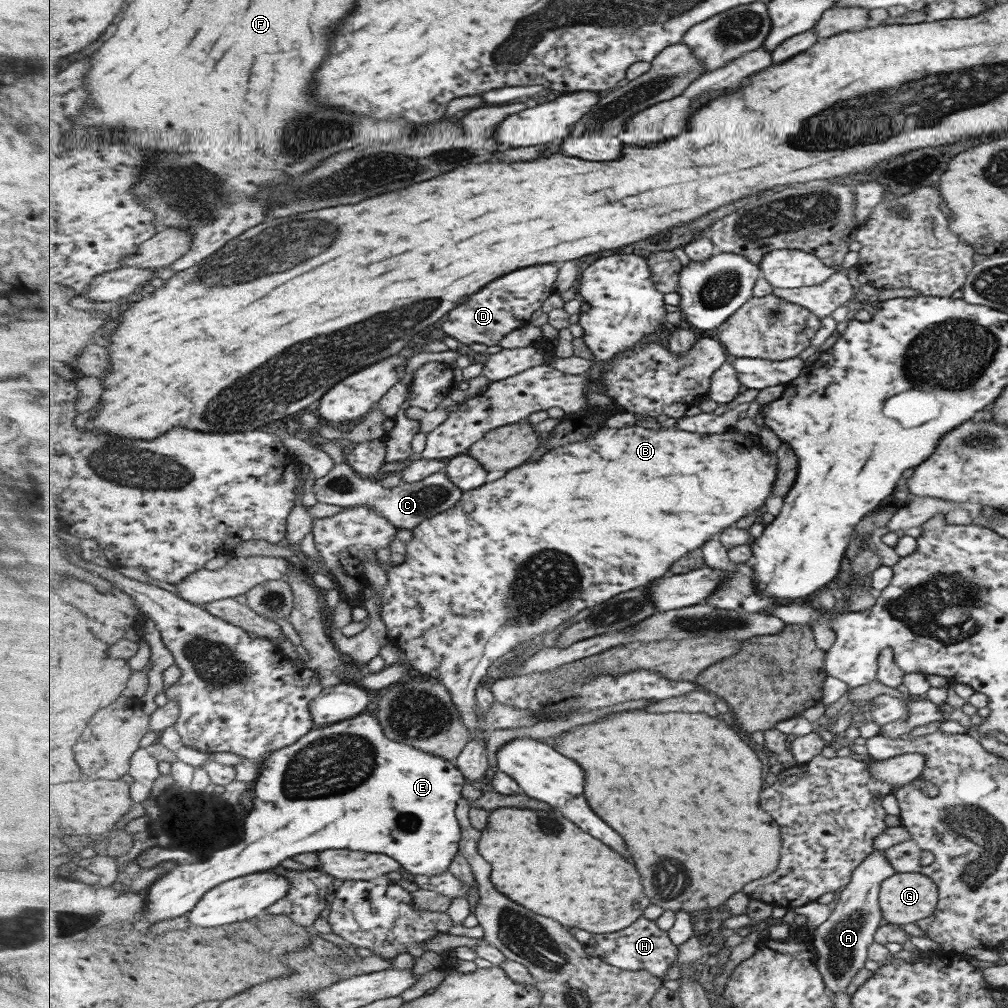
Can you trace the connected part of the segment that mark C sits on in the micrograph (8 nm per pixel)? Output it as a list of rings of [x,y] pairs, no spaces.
[[[347,462],[335,465],[327,475],[317,478],[312,486],[313,494],[319,502],[343,507],[369,507],[373,508],[398,528],[413,529],[423,520],[433,518],[449,508],[453,508],[464,493],[446,471],[435,472],[414,483],[401,483],[395,487],[385,487],[379,477],[364,477],[355,471]]]

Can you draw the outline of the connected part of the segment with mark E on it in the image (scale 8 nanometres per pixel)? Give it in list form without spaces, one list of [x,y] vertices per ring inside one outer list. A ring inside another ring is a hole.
[[[372,710],[361,713],[355,718],[327,725],[326,727],[314,728],[310,733],[307,733],[307,736],[295,742],[294,745],[278,750],[258,764],[260,766],[261,774],[259,774],[259,778],[257,778],[254,786],[254,808],[245,819],[245,839],[239,841],[236,845],[218,849],[206,861],[181,864],[179,868],[166,872],[145,890],[147,892],[147,910],[145,910],[143,918],[133,918],[132,924],[134,926],[139,927],[140,925],[143,925],[144,928],[146,928],[154,922],[159,922],[159,920],[187,915],[195,908],[195,905],[202,900],[205,894],[209,893],[210,890],[213,890],[216,886],[222,885],[223,882],[240,877],[247,877],[248,875],[263,871],[272,871],[272,869],[279,867],[279,864],[281,864],[283,860],[293,858],[295,854],[307,854],[309,852],[322,853],[323,851],[331,849],[349,849],[365,853],[383,853],[395,858],[395,860],[397,860],[409,874],[413,874],[413,876],[445,875],[450,871],[455,858],[460,854],[459,847],[463,839],[463,834],[462,825],[458,822],[456,810],[461,804],[463,788],[465,788],[465,783],[467,783],[462,770],[455,761],[450,761],[449,759],[427,752],[426,750],[415,748],[407,743],[395,742],[395,739],[389,738],[384,733],[382,723],[379,722],[379,719]]]

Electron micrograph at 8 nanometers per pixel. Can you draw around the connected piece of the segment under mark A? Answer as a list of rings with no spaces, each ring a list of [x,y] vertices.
[[[873,850],[866,860],[854,870],[850,883],[841,890],[835,907],[825,922],[810,933],[810,942],[817,951],[818,970],[825,990],[831,994],[845,991],[855,973],[863,968],[869,958],[869,947],[874,942],[874,932],[884,921],[879,910],[878,892],[881,882],[891,877],[895,870],[889,865],[881,850]]]

